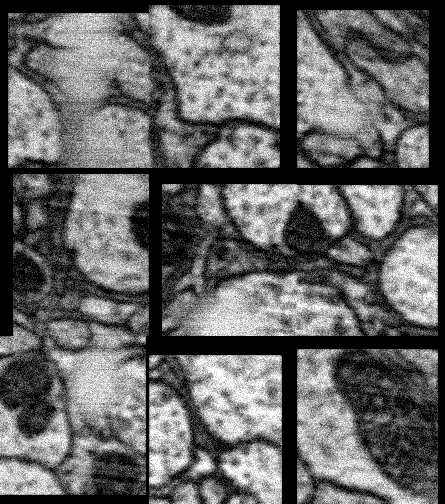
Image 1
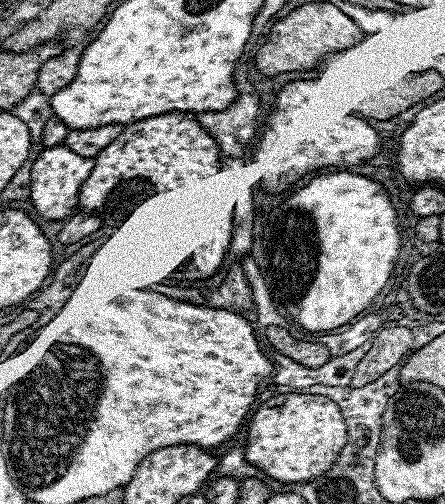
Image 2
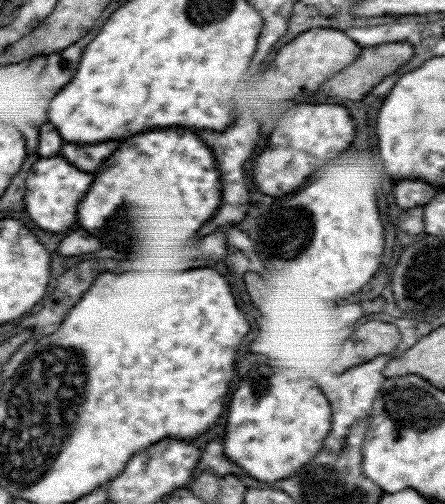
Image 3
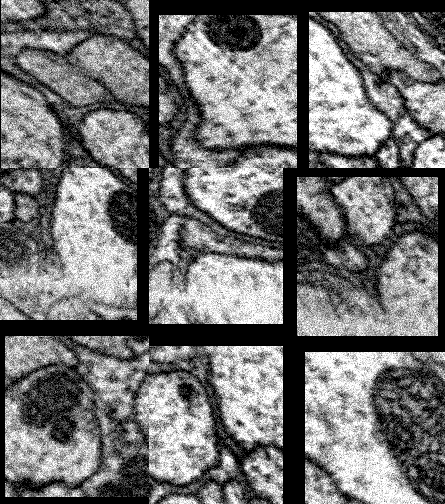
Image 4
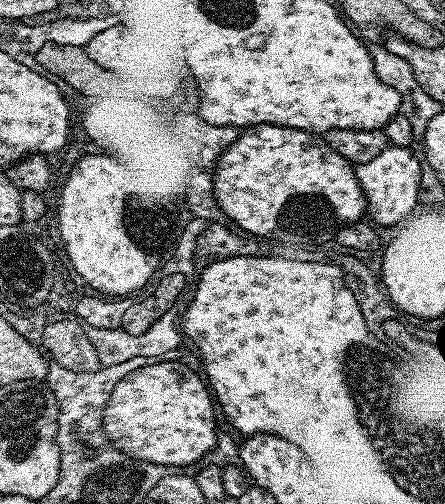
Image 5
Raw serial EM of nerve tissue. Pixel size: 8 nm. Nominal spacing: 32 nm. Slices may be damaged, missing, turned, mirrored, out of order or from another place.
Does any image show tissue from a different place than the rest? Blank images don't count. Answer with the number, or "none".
none

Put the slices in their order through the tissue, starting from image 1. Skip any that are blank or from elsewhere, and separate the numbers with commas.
1, 5, 2, 4, 3

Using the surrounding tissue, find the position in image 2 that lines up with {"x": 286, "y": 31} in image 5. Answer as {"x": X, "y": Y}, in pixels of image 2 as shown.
{"x": 158, "y": 26}

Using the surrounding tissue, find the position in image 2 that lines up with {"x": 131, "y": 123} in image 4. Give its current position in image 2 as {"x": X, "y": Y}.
{"x": 292, "y": 95}

